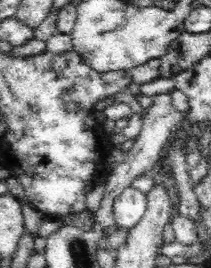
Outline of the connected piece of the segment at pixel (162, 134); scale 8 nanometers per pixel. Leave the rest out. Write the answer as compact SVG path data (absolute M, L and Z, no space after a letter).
M157 93L152 96L152 103L146 112L146 115L142 118L142 127L139 134L134 139L134 143L127 153L127 157L121 162L121 164L115 164L113 172L108 174L105 182L105 190L100 206L97 211L94 212L96 224L101 226L103 230L103 238L113 234L115 228L120 228L115 221L115 215L113 215L113 202L117 196L129 187L130 184L138 176L145 173L153 173L156 167L161 163L163 159L165 144L169 141L172 136L171 128L183 119L183 115L175 106L171 100L170 93Z

